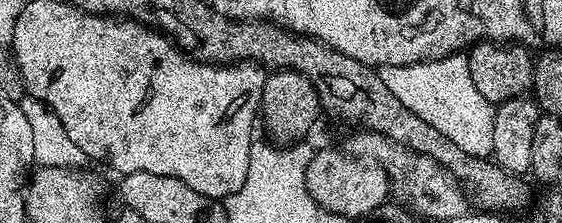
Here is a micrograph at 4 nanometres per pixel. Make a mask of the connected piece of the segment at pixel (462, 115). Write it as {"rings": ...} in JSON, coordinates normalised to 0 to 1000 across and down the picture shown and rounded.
{"rings":[[[827,238],[799,242],[794,260],[770,260],[765,278],[724,296],[681,296],[676,327],[698,430],[705,430],[719,484],[740,502],[747,538],[762,538],[762,556],[790,592],[797,628],[811,628],[826,682],[849,709],[877,695],[881,480],[842,372],[836,269]]]}

